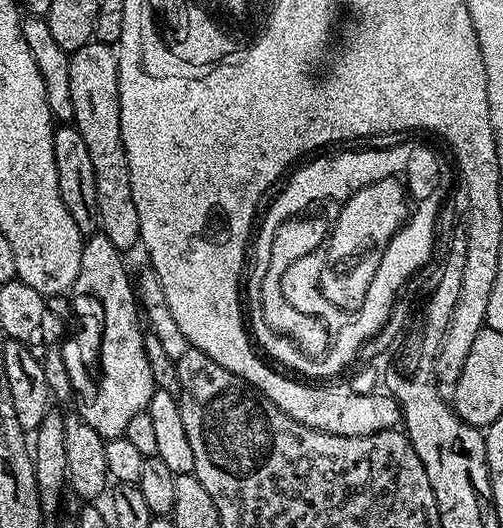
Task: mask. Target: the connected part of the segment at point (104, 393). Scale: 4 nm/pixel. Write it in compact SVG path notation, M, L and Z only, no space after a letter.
M85 262L79 268L79 278L71 286L71 312L77 315L77 337L73 348L64 349L66 368L70 374L72 391L75 393L75 412L90 426L90 433L106 438L124 437L127 422L135 414L146 411L155 391L153 368L149 365L149 352L145 349L146 329L139 311L138 293L135 291L131 273L124 263L91 264Z

